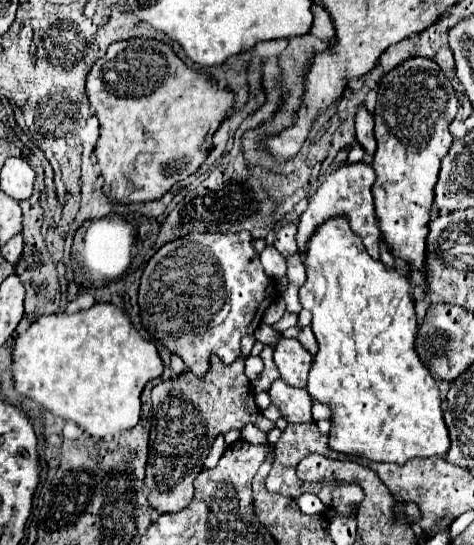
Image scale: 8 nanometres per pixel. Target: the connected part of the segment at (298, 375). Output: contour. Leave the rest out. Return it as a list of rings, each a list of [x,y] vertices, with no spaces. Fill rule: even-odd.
[[[281,338],[275,348],[275,364],[281,378],[295,388],[307,386],[307,374],[313,364],[313,356],[299,344],[297,338]]]

